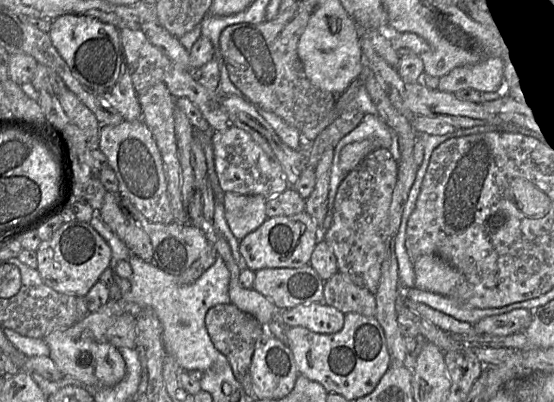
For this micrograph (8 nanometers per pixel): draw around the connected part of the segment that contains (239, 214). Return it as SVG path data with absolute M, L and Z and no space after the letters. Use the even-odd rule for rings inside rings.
M225 192L225 218L232 234L238 240L245 238L266 221L267 200L262 195Z

